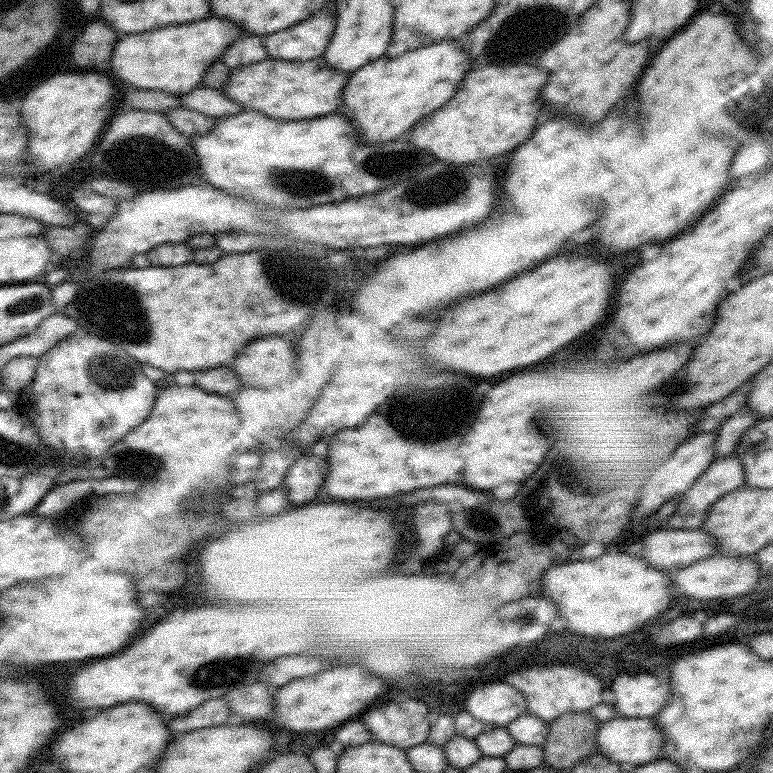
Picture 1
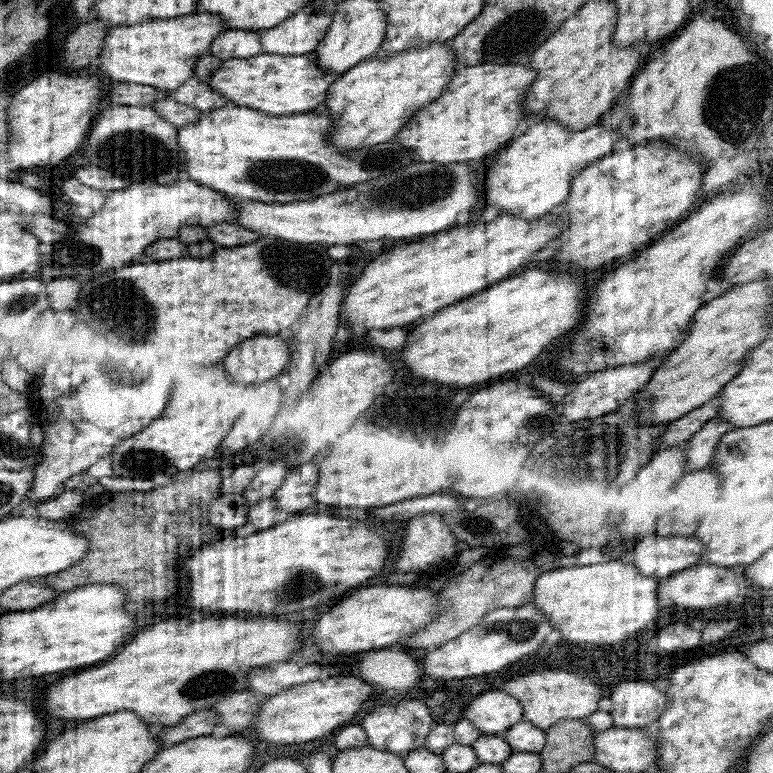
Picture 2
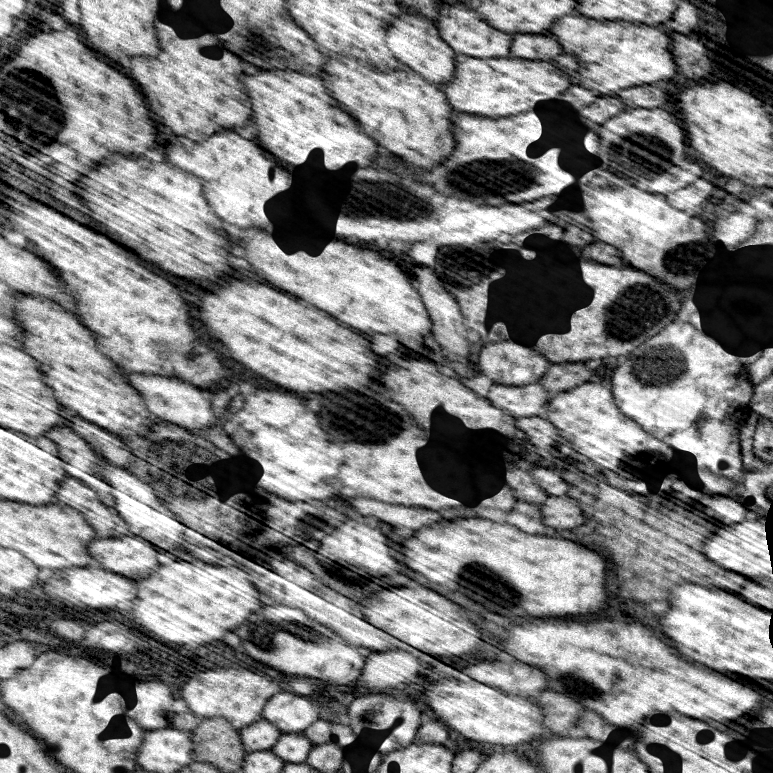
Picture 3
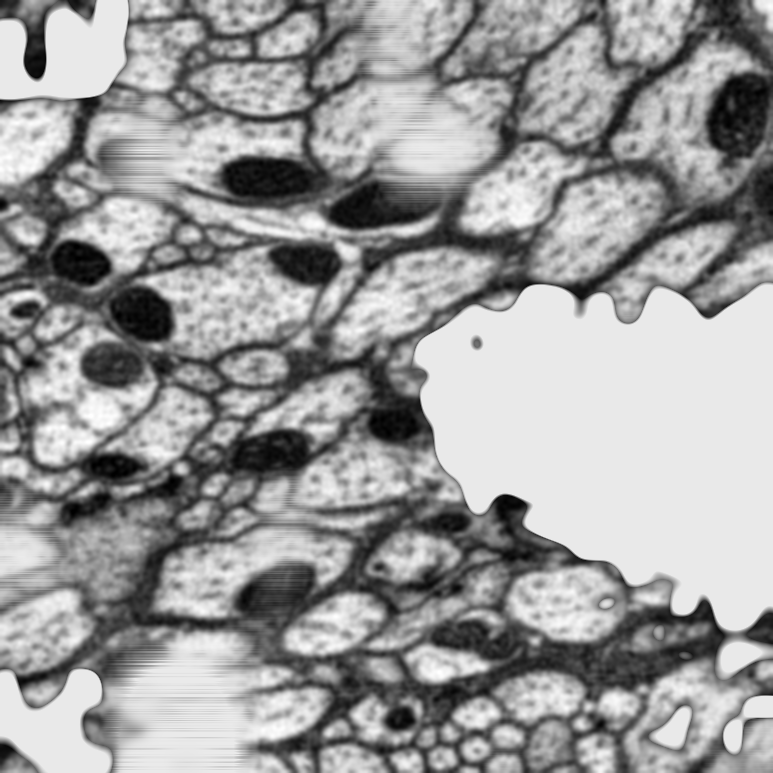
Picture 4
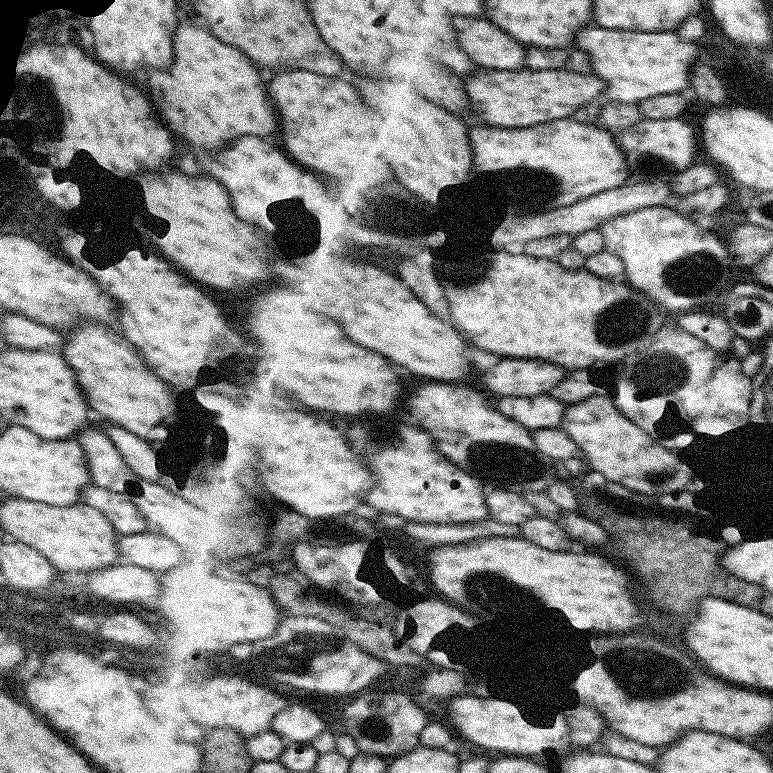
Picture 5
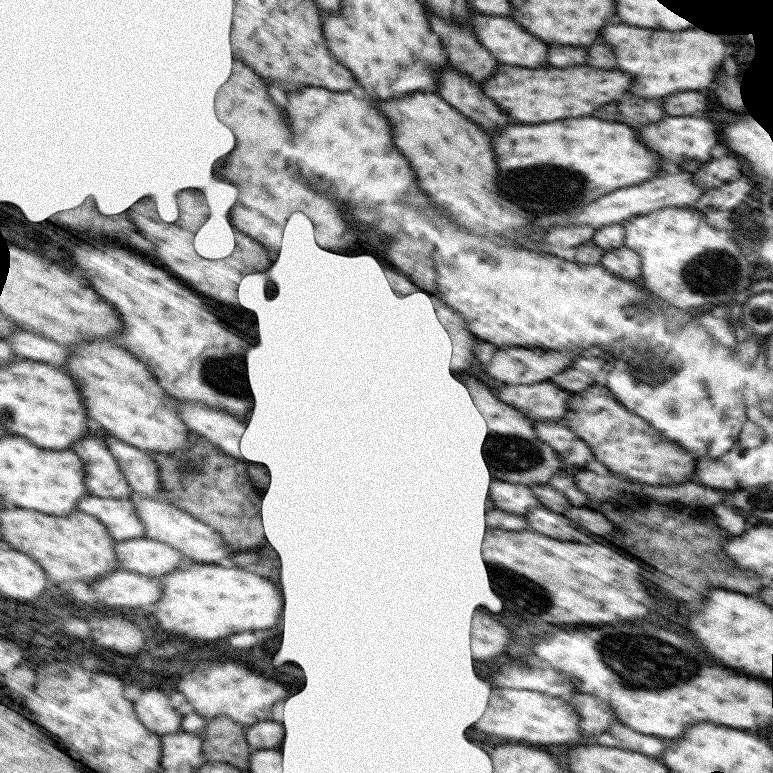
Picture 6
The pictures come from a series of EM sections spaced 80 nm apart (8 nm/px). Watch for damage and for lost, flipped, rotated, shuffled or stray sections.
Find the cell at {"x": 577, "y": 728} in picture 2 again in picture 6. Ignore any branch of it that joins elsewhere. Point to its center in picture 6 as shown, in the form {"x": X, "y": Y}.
{"x": 222, "y": 741}

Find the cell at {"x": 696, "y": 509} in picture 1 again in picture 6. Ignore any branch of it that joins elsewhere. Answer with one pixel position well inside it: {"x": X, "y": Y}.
{"x": 118, "y": 516}

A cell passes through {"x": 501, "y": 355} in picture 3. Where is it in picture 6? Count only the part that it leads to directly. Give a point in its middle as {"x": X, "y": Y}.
{"x": 521, "y": 366}

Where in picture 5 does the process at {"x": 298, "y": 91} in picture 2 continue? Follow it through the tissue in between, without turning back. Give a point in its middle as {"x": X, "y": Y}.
{"x": 522, "y": 99}

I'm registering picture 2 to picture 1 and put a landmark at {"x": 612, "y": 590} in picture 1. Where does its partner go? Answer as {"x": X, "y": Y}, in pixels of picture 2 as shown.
{"x": 613, "y": 597}

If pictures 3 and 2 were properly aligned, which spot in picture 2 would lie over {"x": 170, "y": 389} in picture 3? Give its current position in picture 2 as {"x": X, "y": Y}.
{"x": 594, "y": 387}

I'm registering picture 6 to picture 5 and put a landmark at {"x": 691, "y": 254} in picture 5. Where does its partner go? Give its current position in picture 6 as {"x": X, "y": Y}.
{"x": 703, "y": 249}

